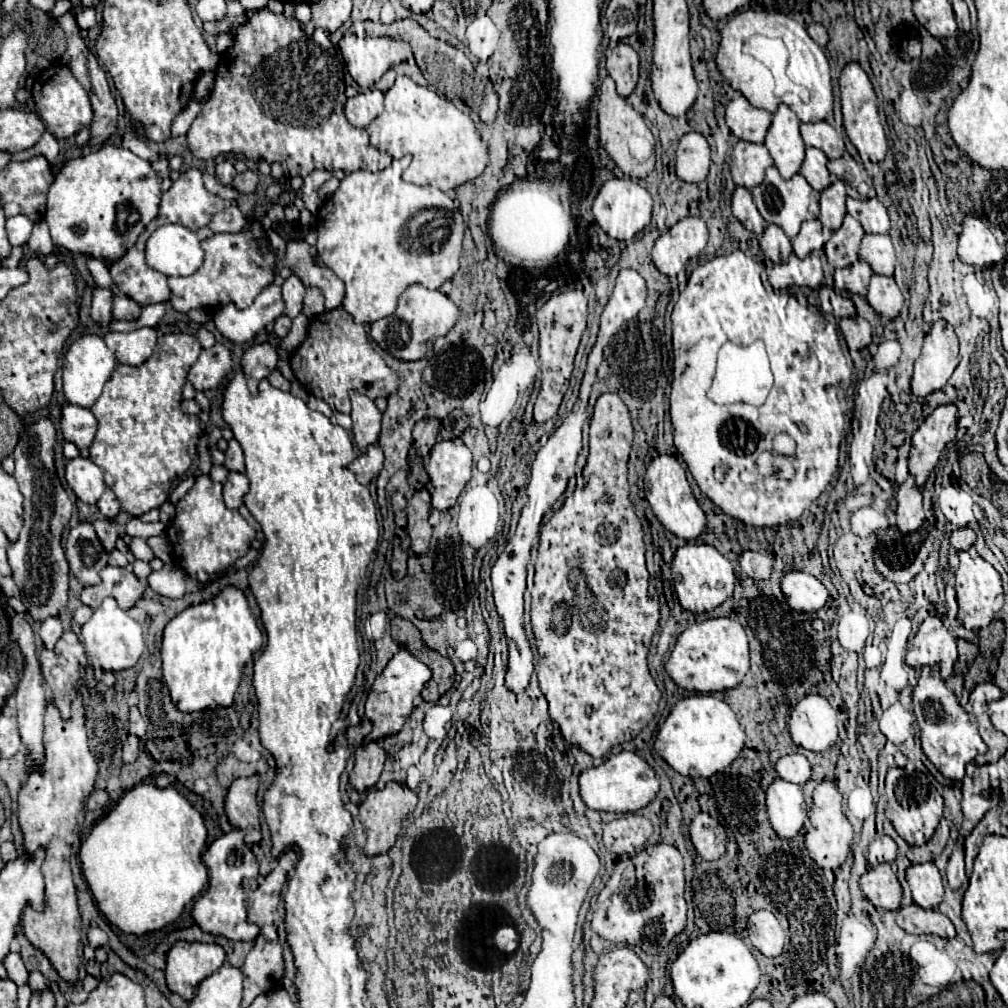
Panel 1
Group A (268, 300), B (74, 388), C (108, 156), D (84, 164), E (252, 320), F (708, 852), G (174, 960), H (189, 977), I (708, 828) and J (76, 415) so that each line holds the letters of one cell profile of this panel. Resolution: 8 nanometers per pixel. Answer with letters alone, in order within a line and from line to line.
A E
B
C D
F I
G H
J

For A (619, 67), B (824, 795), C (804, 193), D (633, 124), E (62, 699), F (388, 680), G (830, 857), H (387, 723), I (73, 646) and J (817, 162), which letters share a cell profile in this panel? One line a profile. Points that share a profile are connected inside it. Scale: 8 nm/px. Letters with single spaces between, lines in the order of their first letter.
A
B G
C
D
E I
F H
J

